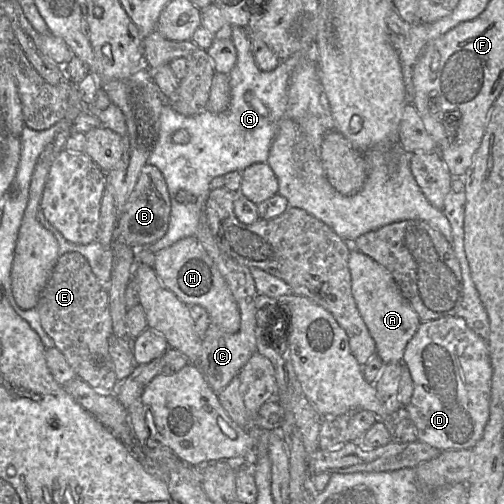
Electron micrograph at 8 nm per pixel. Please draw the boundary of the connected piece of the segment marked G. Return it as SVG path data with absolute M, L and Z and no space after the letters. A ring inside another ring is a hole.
M235 26L232 28L232 43L236 50L236 64L229 73L230 103L228 108L221 113L212 113L209 110L194 115L184 116L165 103L159 118L159 132L156 146L150 154L147 163L156 166L164 176L171 201L169 226L166 234L146 249L155 254L177 241L196 237L197 226L201 213L204 211L206 200L210 193L210 183L217 176L224 176L229 172L242 172L247 167L256 163L266 163L273 140L276 137L279 124L286 115L288 103L288 87L291 74L302 59L302 55L293 55L280 64L273 71L261 71L253 58L252 40L246 28ZM179 130L185 130L190 135L187 144L175 144L172 136ZM179 191L186 191L196 198L196 202L182 203L177 200Z

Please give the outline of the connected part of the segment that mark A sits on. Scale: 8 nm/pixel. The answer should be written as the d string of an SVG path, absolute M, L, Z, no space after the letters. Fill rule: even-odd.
M358 250L350 252L348 266L352 295L375 342L376 355L384 364L402 363L406 345L416 333L421 320L386 268Z

